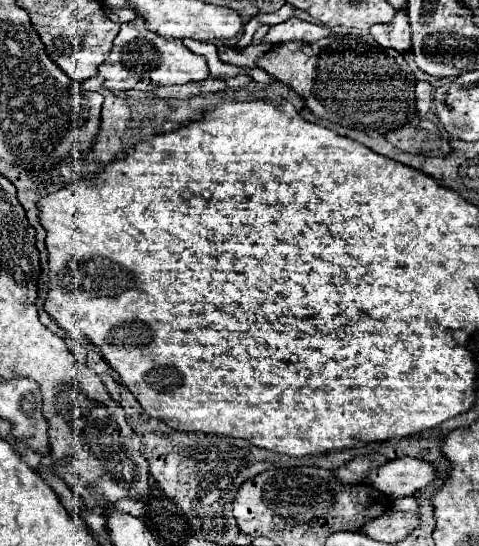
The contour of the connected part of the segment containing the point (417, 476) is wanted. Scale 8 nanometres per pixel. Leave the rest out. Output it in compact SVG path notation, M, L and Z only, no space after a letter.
M396 458L378 466L378 470L372 470L364 482L382 494L388 494L388 498L404 498L414 496L434 478L436 472L432 464L418 458Z

